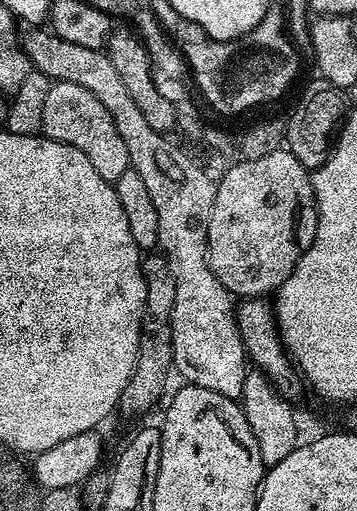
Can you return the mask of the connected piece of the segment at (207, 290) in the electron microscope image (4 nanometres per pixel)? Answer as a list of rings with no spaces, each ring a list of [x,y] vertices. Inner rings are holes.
[[[40,29],[34,31],[28,39],[23,40],[24,52],[30,57],[33,68],[42,72],[47,79],[57,83],[73,83],[82,85],[106,105],[118,133],[122,133],[122,142],[128,150],[128,161],[131,170],[146,181],[146,190],[154,201],[154,209],[158,212],[158,247],[168,258],[168,268],[174,277],[174,309],[172,310],[172,366],[175,374],[184,378],[185,384],[202,389],[210,389],[210,393],[222,393],[222,397],[230,397],[237,401],[242,397],[242,385],[246,385],[246,377],[250,370],[250,360],[244,349],[244,342],[238,329],[234,297],[229,293],[222,281],[214,277],[208,264],[208,230],[210,229],[210,213],[214,213],[214,197],[216,183],[190,156],[179,151],[171,143],[169,136],[156,131],[142,117],[142,109],[134,105],[126,84],[114,69],[114,61],[103,50],[86,45],[74,45],[74,41],[66,41],[62,37]]]

